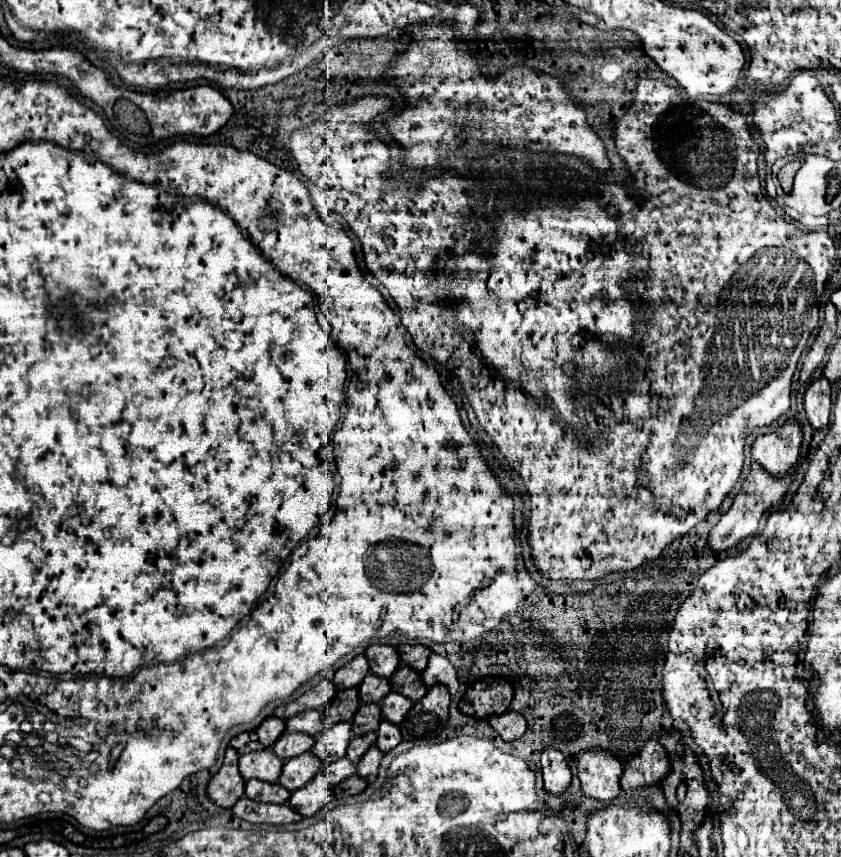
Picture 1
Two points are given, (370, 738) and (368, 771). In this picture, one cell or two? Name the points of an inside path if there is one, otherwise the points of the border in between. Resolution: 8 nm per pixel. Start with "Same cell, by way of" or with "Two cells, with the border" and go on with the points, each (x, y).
Two cells, with the border (356, 765), (358, 765), (358, 762), (362, 759), (362, 756), (364, 756), (364, 754), (372, 746), (376, 745)

